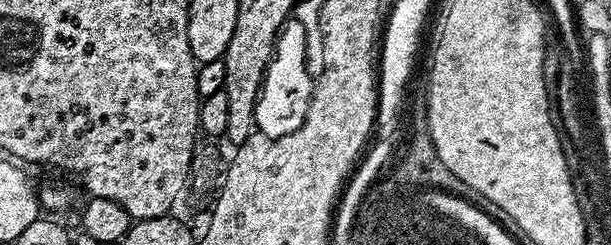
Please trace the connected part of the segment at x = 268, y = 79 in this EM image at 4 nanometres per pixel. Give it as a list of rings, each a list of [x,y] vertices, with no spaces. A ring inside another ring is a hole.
[[[291,17],[285,21],[279,37],[276,38],[275,51],[263,78],[259,102],[255,106],[256,131],[270,139],[280,139],[281,136],[295,132],[304,123],[314,83],[315,80],[307,72],[305,60],[305,27]]]

